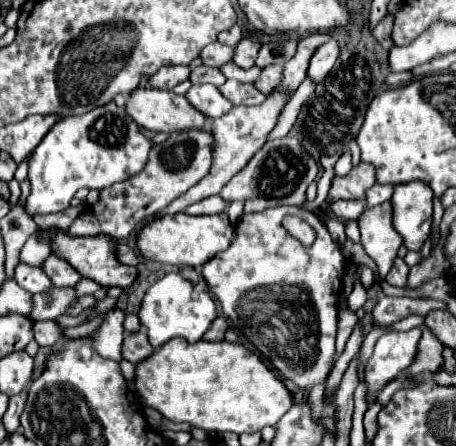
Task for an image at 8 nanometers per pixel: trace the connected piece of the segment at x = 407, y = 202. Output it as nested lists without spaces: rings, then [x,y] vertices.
[[[407,182],[407,184],[397,184],[393,192],[393,226],[395,230],[403,236],[403,244],[407,250],[419,252],[423,246],[425,238],[431,232],[431,218],[433,218],[433,190],[427,184],[421,182]]]

